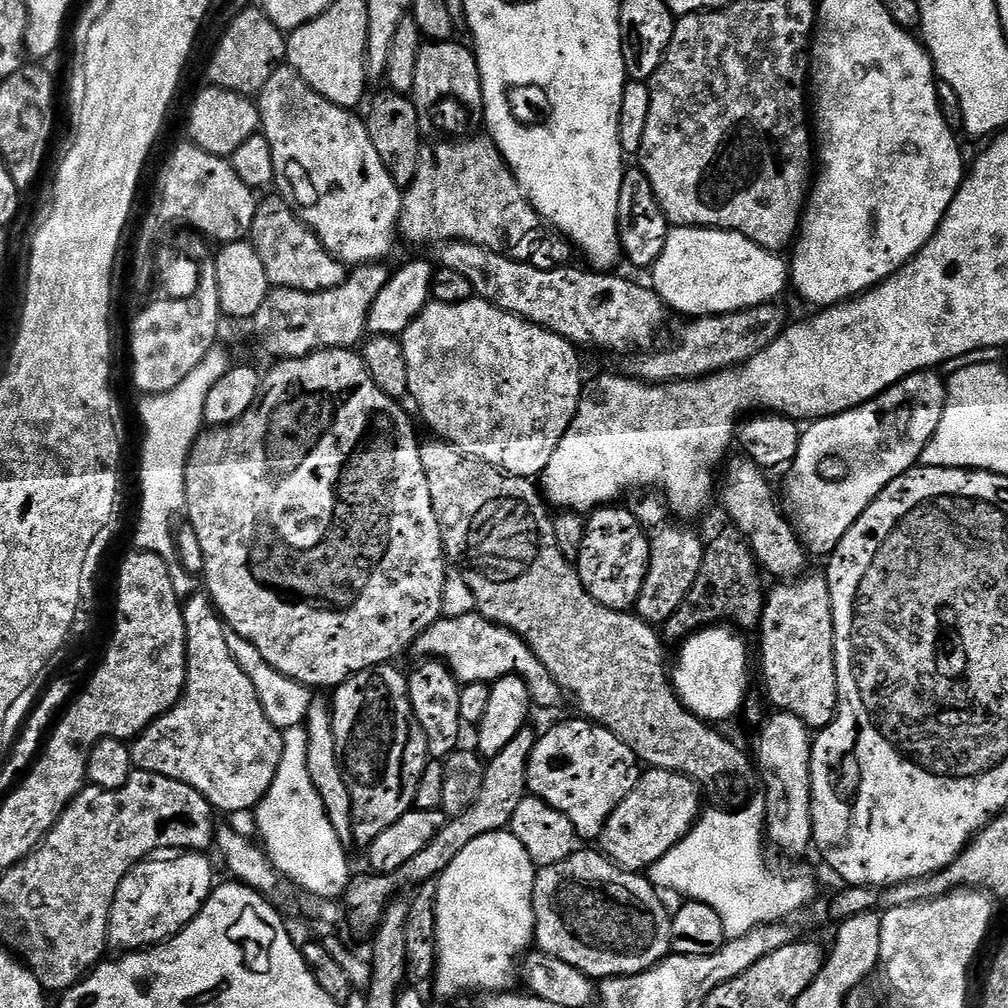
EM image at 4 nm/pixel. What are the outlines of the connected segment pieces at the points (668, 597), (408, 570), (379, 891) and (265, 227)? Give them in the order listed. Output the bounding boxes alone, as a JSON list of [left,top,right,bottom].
[[634,495,706,626],[184,348,448,690],[342,726,537,938],[250,194,346,292]]

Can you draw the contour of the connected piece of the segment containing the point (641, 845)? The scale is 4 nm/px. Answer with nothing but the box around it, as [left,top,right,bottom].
[598,768,702,871]

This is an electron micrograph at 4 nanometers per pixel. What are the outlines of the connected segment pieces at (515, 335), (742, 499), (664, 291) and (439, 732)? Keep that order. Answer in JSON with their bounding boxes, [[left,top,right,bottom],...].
[[402,298,581,478],[718,454,806,582],[650,227,790,317],[407,658,462,758]]

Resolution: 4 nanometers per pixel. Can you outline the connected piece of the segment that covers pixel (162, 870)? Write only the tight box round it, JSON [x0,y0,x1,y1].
[108,854,212,953]

